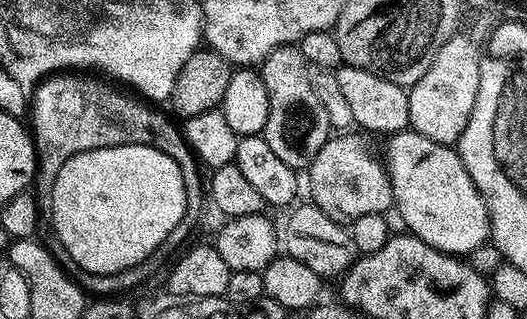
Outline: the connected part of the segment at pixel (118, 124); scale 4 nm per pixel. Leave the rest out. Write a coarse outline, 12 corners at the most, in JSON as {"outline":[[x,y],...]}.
{"outline":[[88,75],[32,93],[36,191],[96,148],[149,146],[183,174],[180,249],[207,204],[184,131],[150,101]]}

